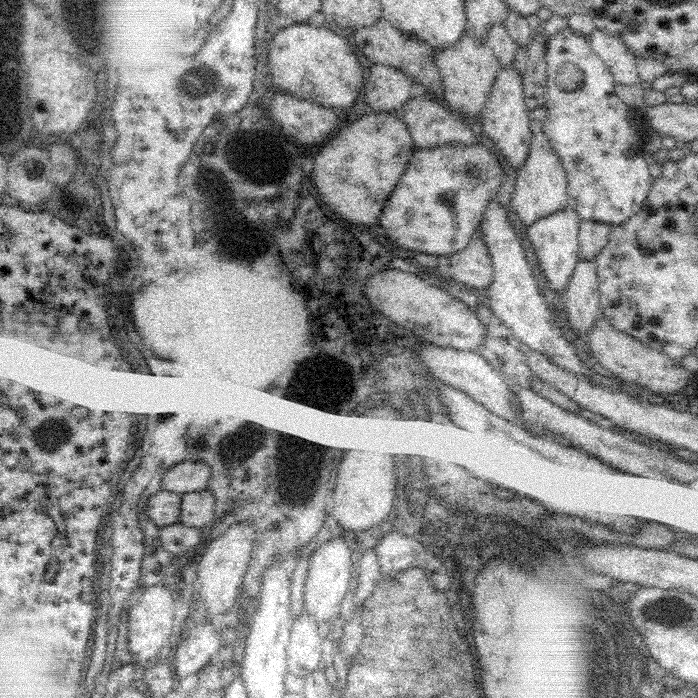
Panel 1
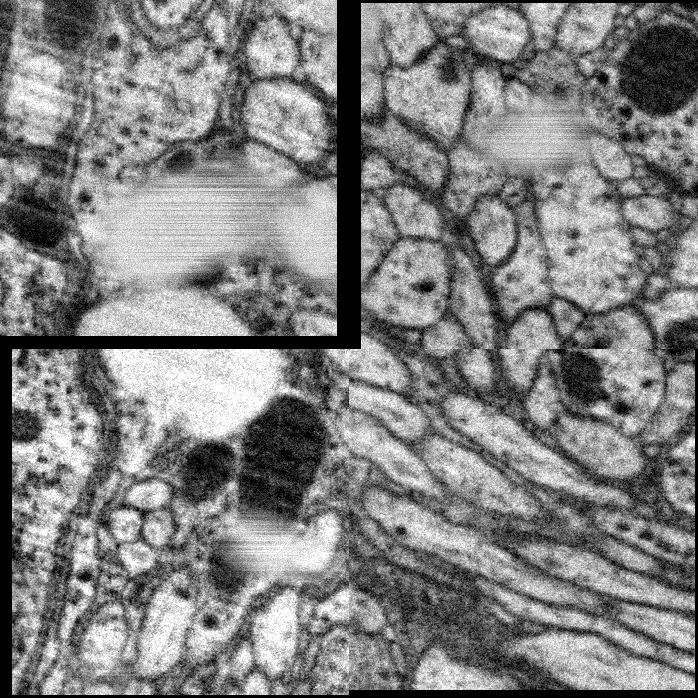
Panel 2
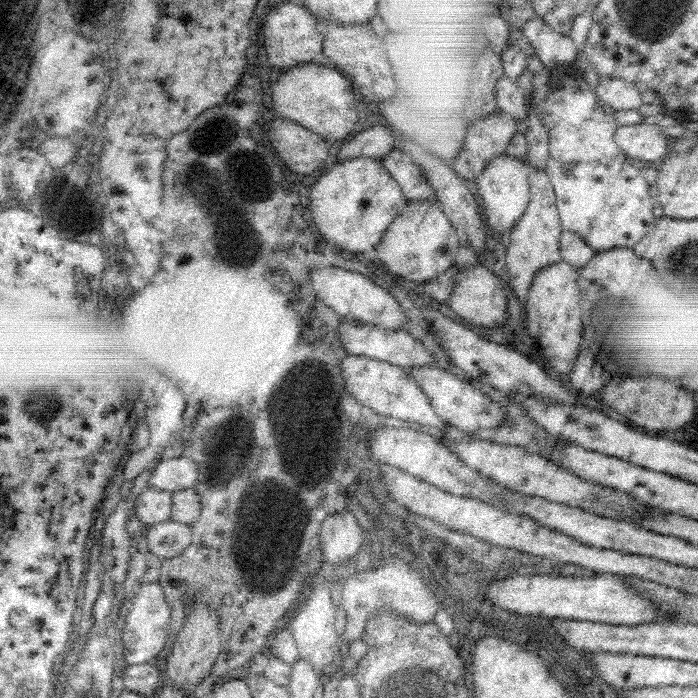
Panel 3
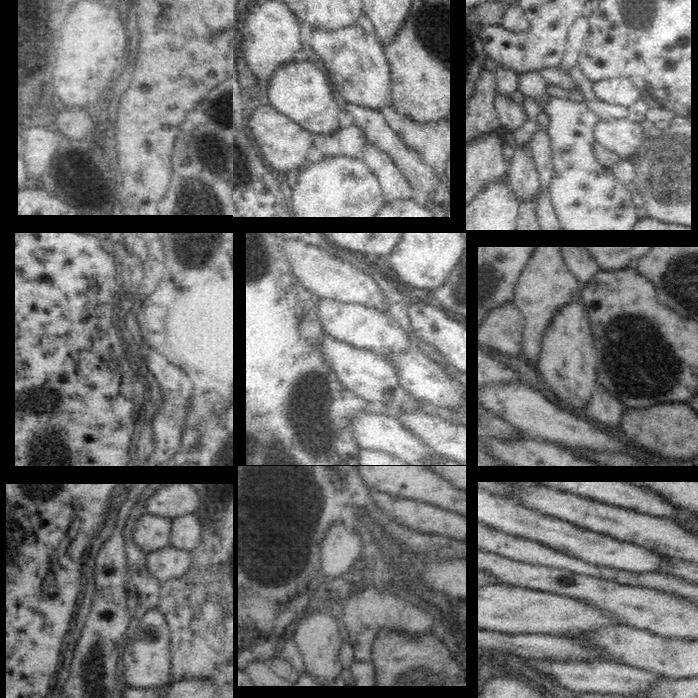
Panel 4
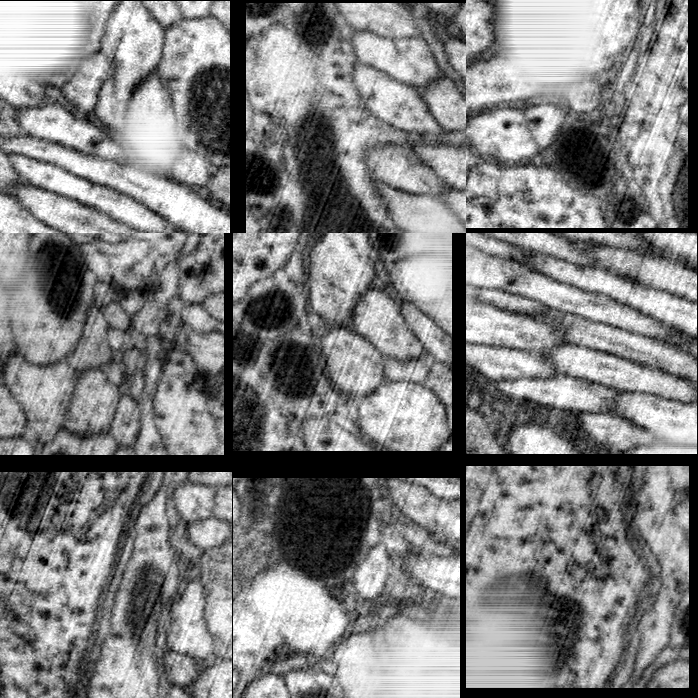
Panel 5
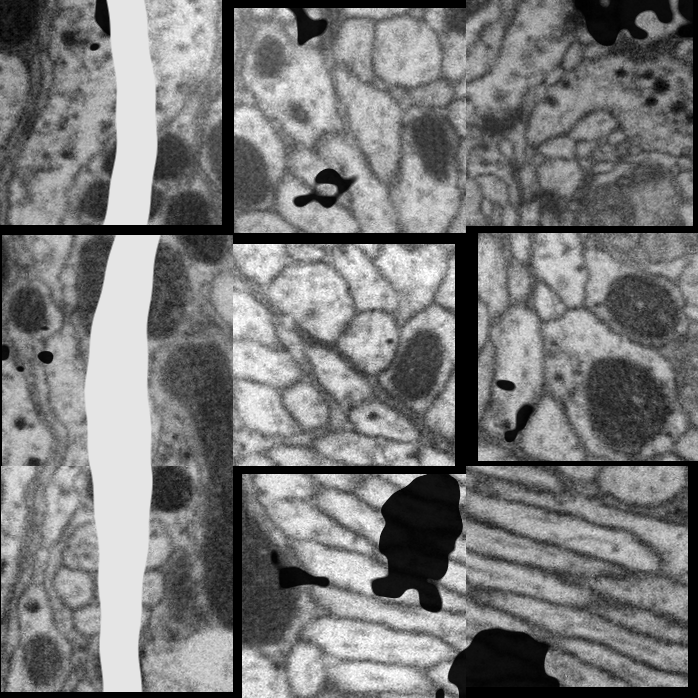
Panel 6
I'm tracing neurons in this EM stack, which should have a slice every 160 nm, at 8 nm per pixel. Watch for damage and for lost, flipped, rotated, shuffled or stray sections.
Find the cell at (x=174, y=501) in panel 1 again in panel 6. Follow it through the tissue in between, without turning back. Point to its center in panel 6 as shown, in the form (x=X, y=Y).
(x=75, y=588)

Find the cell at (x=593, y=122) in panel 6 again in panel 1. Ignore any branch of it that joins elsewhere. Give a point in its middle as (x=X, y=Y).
(x=623, y=63)

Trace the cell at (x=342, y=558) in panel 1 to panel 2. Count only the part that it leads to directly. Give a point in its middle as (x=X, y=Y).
(x=274, y=632)

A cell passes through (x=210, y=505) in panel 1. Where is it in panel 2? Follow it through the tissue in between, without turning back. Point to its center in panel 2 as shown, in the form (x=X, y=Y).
(x=157, y=530)

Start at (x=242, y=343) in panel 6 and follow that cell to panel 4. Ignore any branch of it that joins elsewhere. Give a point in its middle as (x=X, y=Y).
(x=361, y=326)

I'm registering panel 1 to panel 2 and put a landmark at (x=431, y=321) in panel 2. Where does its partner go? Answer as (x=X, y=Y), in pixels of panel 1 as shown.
(x=452, y=249)

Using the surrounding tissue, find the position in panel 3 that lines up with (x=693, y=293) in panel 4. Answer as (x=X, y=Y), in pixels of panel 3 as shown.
(x=681, y=279)

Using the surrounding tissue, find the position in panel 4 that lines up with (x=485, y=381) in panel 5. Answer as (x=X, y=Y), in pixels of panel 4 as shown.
(x=440, y=631)

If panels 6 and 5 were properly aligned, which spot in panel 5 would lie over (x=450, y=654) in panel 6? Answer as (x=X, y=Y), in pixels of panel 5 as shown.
(x=505, y=332)

